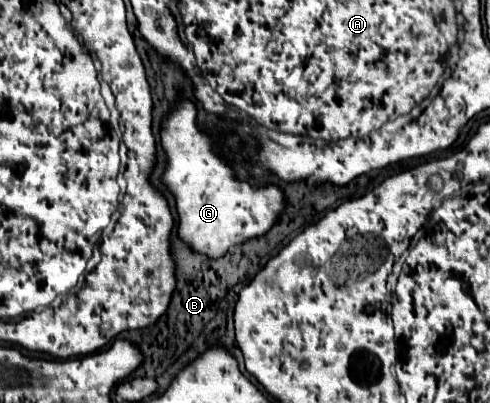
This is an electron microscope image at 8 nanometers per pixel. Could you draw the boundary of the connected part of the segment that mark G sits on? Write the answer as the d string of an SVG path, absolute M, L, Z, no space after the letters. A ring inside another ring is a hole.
M179 99L163 123L161 145L169 157L163 183L171 189L177 201L177 213L181 219L179 237L187 241L193 251L219 259L225 251L245 239L269 231L277 221L277 211L281 211L285 199L279 187L257 187L249 181L235 181L229 163L211 151L209 137L197 129L195 115L195 105L187 99Z

